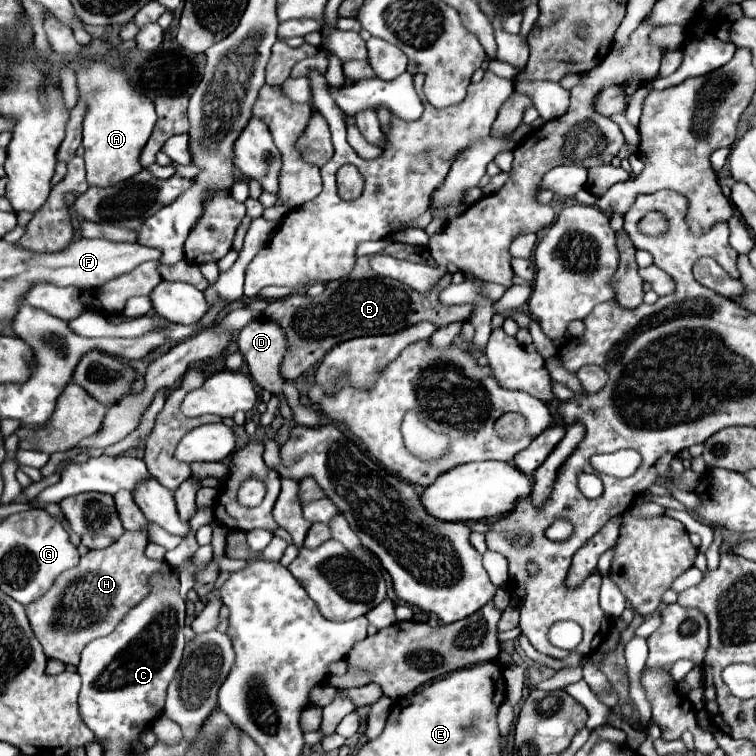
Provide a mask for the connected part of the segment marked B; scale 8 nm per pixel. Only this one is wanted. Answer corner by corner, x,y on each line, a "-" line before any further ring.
369,256
357,258
353,272
341,280
325,284
325,292
317,298
311,298
309,294
291,294
287,298
273,300
265,308
265,318
277,320
281,328
285,328
285,336
289,336
289,352
285,354
285,360
281,364
281,376
285,376
285,380
297,380
333,346
345,340
371,334
393,334
423,320
429,320
443,328
451,322
469,318
471,304
445,306
439,302
439,290
445,290
451,284
451,273
447,272
441,278
439,286
431,294
417,294
401,282
375,276
369,260

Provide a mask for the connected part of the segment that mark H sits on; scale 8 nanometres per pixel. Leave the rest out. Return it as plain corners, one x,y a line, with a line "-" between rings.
123,532
123,536
119,536
109,548
89,550
85,556
81,556
79,566
65,570
61,576
57,576
57,580
53,582
49,592
45,592
45,596
41,596
41,600
35,600
33,604
27,606
27,618
31,622
31,628
37,636
37,640
41,642
47,658
77,666
81,650
91,640
111,634
115,630
115,626
123,620
123,616
149,594
149,584
147,584
149,574
165,572
165,570
161,570
161,562
145,558
143,550
145,550
147,542
143,542
143,538
147,538
145,532

